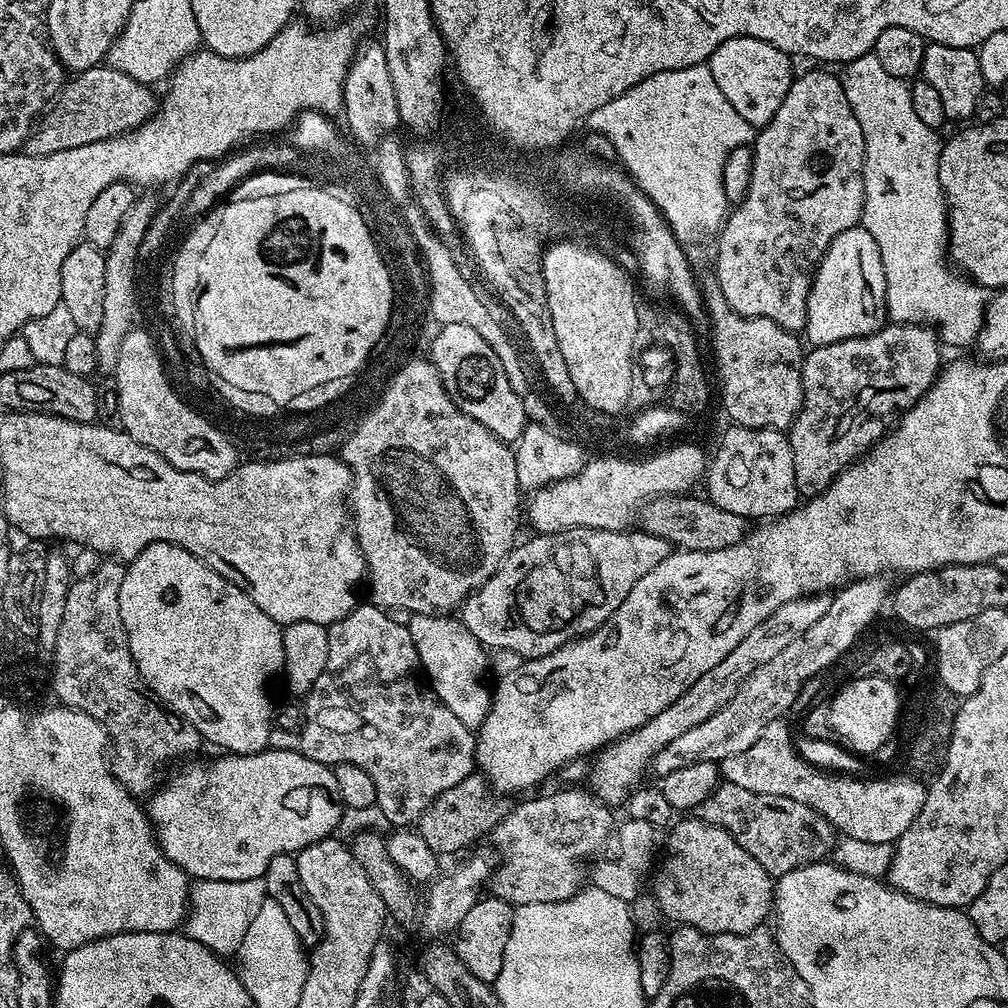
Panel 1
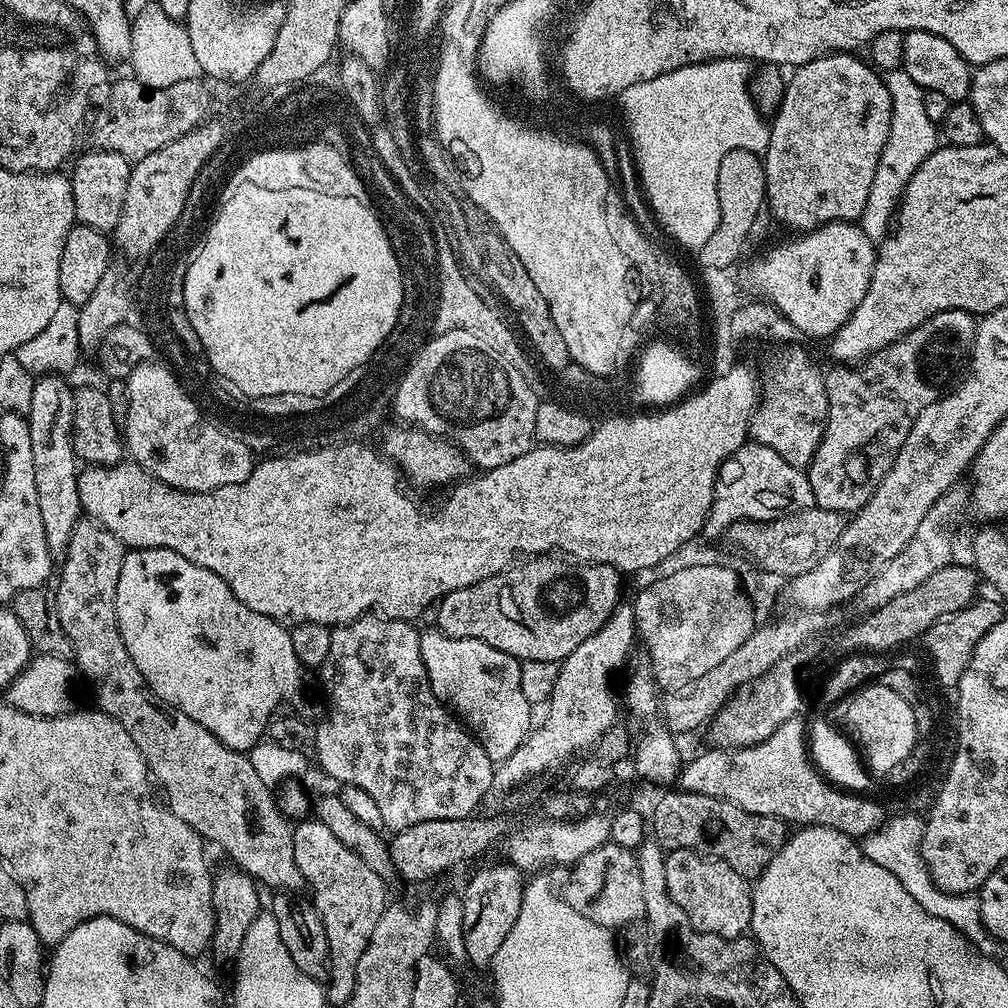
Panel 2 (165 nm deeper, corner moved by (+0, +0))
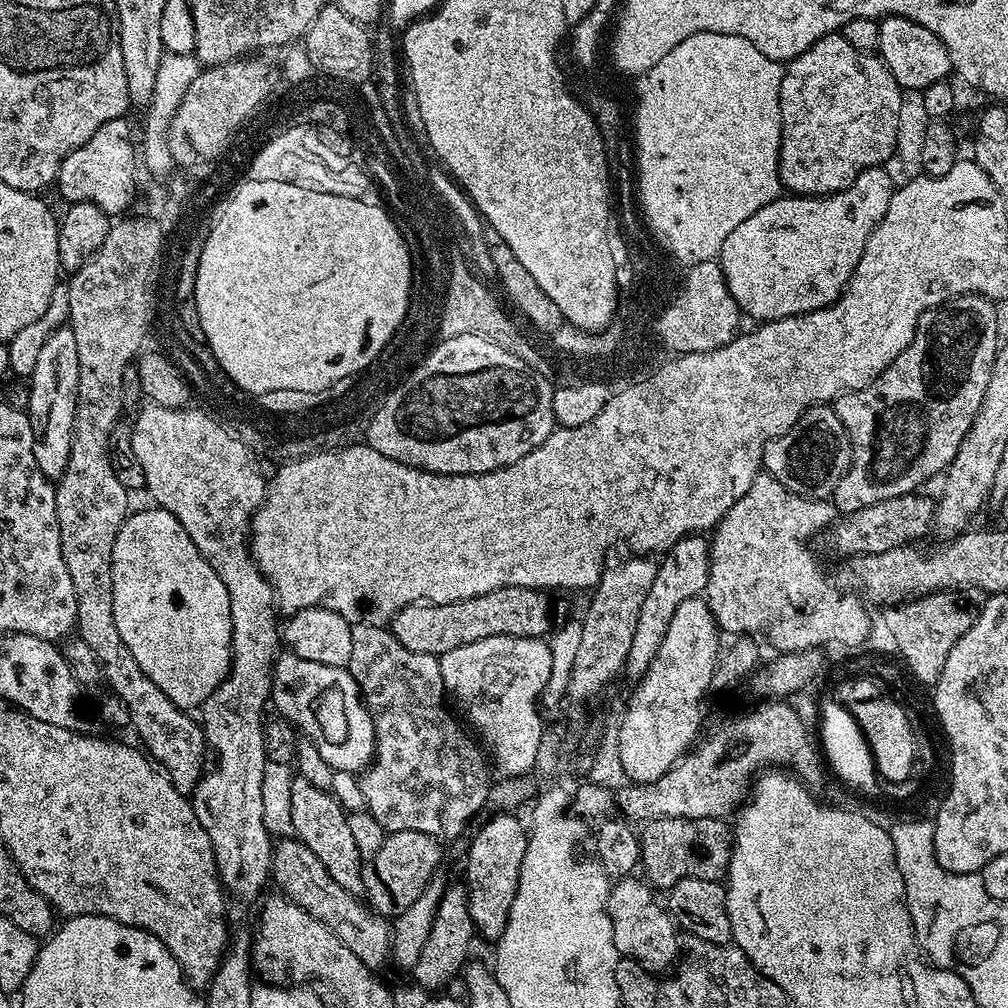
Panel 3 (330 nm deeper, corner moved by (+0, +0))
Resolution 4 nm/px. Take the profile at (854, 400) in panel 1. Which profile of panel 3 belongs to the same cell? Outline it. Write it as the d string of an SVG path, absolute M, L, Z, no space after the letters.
M958 296L947 301L946 306L929 308L928 311L921 314L910 346L906 346L906 350L902 350L902 354L898 354L898 358L894 358L894 362L890 362L890 366L886 366L886 370L882 370L882 374L878 374L878 378L874 378L874 382L870 382L865 388L859 388L856 392L845 392L836 397L834 407L846 434L850 438L850 446L852 447L852 465L848 467L842 482L838 482L838 486L832 491L830 497L832 503L836 505L837 513L857 512L866 506L874 506L874 502L905 496L907 492L916 492L919 489L919 484L926 483L931 476L937 475L936 477L939 477L947 469L954 454L958 454L958 446L962 446L962 438L966 438L966 434L978 414L978 406L982 406L986 386L990 386L990 374L996 361L998 347L996 335L1000 332L1000 324L996 321L996 308L997 305L993 301L987 300L985 296Z

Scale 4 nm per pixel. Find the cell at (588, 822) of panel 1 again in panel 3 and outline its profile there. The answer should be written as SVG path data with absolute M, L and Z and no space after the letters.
M620 878L611 885L608 894L608 913L612 923L612 933L614 934L614 946L621 957L637 960L643 968L648 969L653 974L660 974L663 968L671 969L677 963L682 952L681 937L676 937L678 925L672 919L667 907L663 903L656 901L657 893L643 879Z

